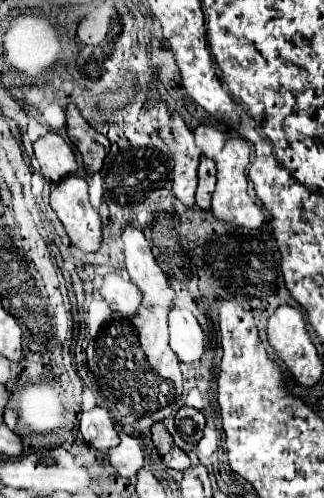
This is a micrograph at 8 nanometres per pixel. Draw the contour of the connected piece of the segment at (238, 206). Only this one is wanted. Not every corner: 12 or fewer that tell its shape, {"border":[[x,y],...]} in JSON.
{"border":[[228,137],[216,155],[212,213],[258,229],[262,209],[248,195],[250,143]]}

